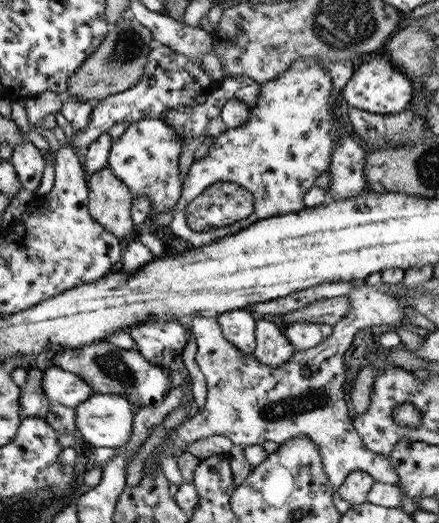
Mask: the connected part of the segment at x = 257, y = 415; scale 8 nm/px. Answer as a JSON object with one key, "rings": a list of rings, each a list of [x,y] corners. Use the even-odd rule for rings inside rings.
{"rings":[[[363,279],[349,282],[353,289],[345,295],[349,300],[347,315],[333,325],[326,339],[309,349],[294,351],[289,360],[279,366],[267,366],[259,362],[253,353],[237,350],[223,338],[214,317],[191,317],[190,333],[197,348],[194,360],[203,373],[206,398],[200,413],[186,417],[171,429],[171,447],[181,453],[193,441],[209,435],[223,435],[231,443],[242,446],[261,445],[264,441],[283,445],[293,437],[307,437],[317,445],[321,467],[333,490],[355,470],[368,473],[375,482],[399,484],[388,457],[369,451],[352,426],[352,411],[347,397],[351,374],[348,373],[350,368],[343,364],[343,353],[349,349],[359,329],[401,326],[405,317],[404,306],[395,297],[371,289]]]}

